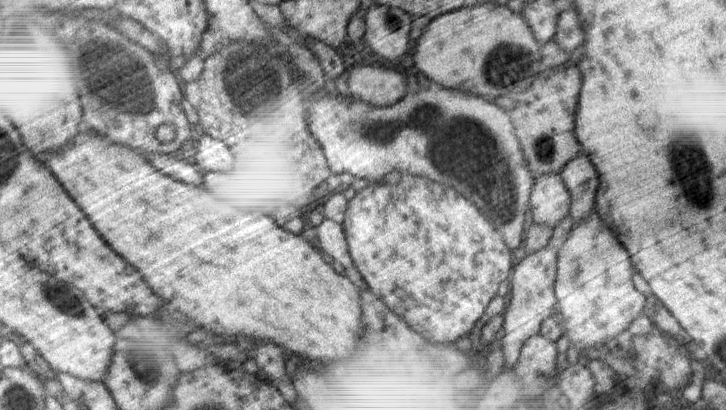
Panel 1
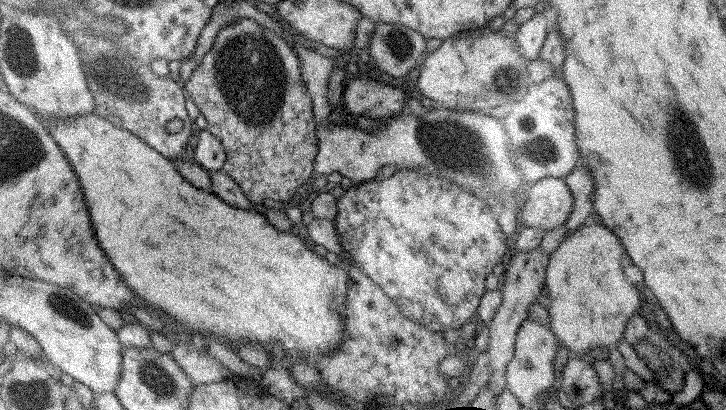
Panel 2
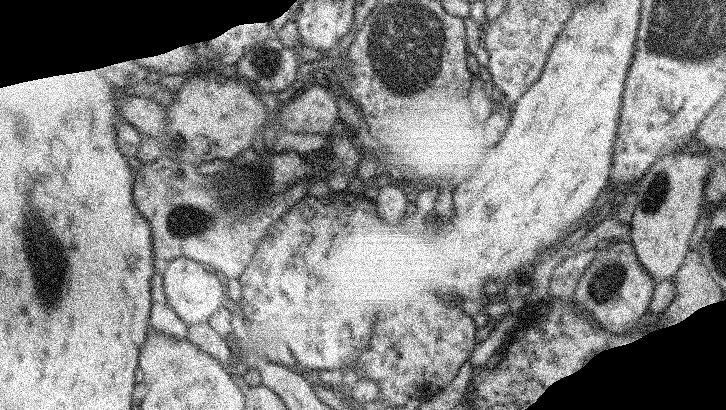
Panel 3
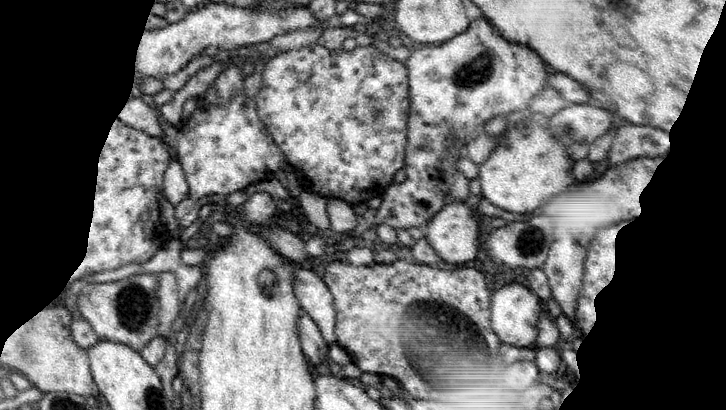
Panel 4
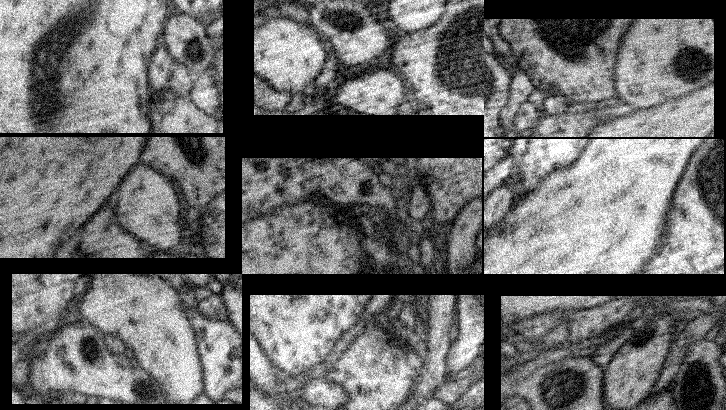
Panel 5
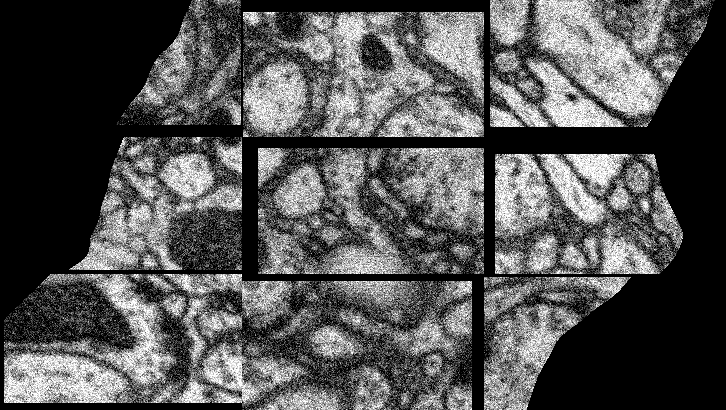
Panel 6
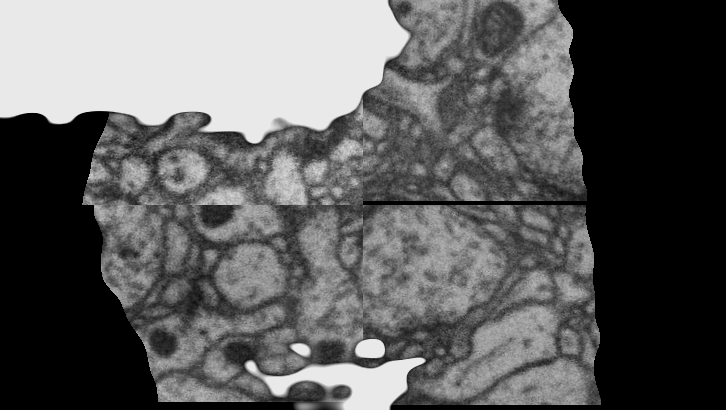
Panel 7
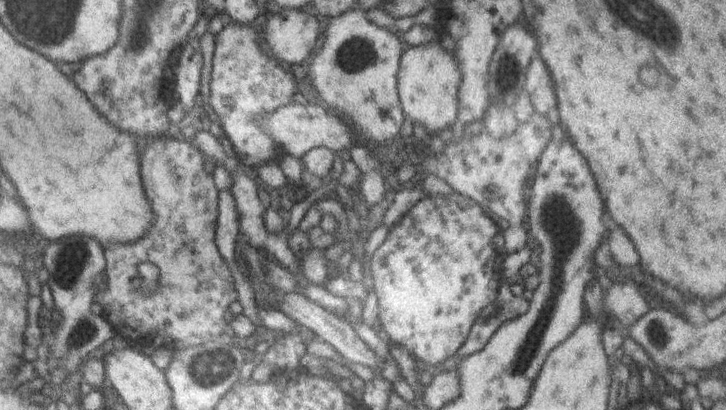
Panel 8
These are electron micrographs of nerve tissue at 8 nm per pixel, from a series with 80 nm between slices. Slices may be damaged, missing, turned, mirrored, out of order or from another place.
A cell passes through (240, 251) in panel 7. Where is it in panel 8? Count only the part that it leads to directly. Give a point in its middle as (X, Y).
(430, 83)

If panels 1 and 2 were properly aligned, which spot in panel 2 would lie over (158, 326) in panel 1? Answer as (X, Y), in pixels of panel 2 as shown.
(155, 330)

